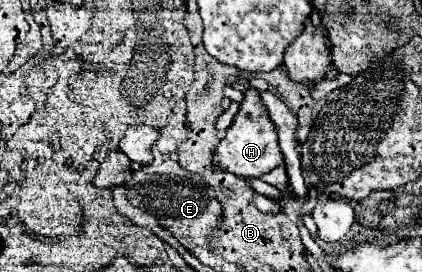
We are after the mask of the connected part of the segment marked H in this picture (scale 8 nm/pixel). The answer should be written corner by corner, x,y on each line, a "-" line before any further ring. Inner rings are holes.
243,74
239,75
237,83
247,84
245,100
243,100
237,116
233,118
231,126
227,128
225,138
215,148
215,164
221,170
227,170
239,178
261,178
263,174
267,174
273,168
277,168
279,164
283,164
283,154
281,154
281,146
279,146
279,138
277,138
277,126
271,120
267,106
261,102
259,92
249,84

